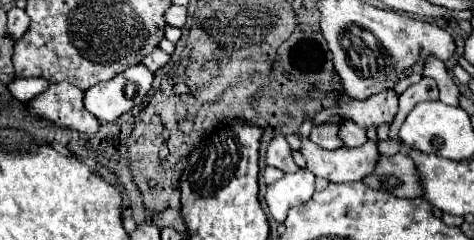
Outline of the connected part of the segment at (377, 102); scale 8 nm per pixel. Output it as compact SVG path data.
M394 88L384 90L366 102L344 100L340 106L324 109L313 118L314 126L319 126L328 120L331 115L348 116L358 122L362 128L380 126L384 122L392 122L398 112L398 94Z

